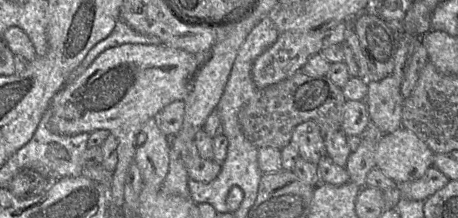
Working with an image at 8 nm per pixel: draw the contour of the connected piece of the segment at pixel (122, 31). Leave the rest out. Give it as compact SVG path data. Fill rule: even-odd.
M120 17L118 18L114 29L104 40L98 42L87 53L80 65L74 70L71 78L81 74L90 64L105 50L120 46L123 44L160 44L158 37L144 35L133 30Z

